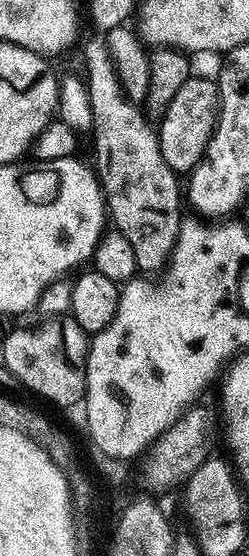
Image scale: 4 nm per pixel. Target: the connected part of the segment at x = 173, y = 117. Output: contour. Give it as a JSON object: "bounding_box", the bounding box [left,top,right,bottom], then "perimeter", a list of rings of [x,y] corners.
{"bounding_box":[159,74,219,174],"perimeter":[[[197,74],[190,75],[183,86],[175,93],[175,98],[164,105],[159,124],[159,139],[161,153],[178,174],[188,174],[201,160],[206,159],[209,150],[209,139],[213,136],[213,129],[217,127],[217,114],[219,111],[219,84],[216,79],[204,80]]]}

